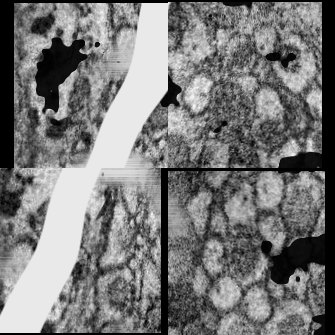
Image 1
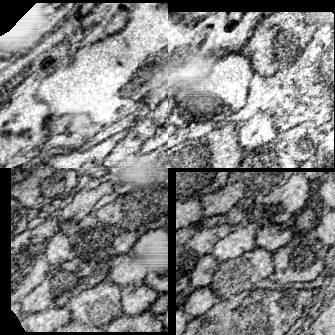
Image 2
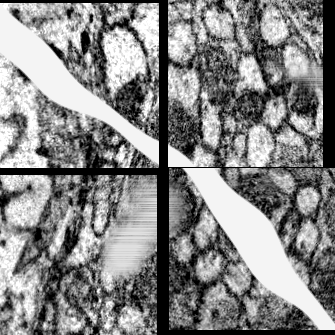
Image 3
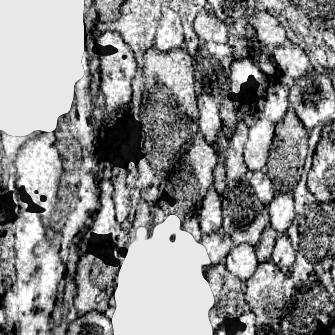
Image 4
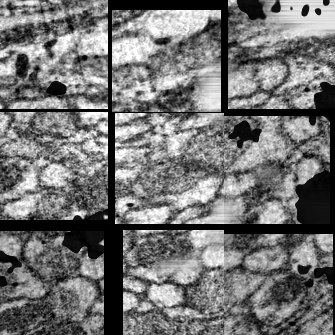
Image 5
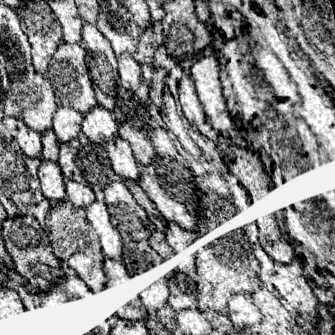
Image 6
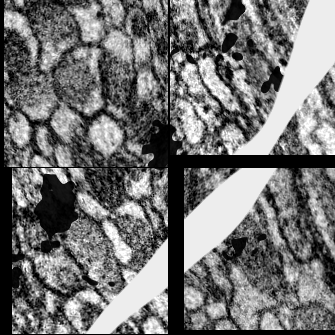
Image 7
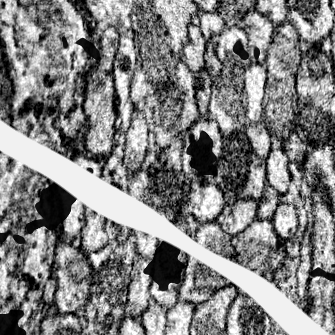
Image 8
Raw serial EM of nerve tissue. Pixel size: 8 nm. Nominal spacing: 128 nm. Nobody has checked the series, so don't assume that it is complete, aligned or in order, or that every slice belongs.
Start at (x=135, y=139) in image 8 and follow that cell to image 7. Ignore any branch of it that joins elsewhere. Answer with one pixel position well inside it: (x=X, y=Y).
(x=195, y=133)

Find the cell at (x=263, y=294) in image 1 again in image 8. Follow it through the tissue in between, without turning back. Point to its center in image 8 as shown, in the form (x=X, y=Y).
(x=236, y=217)

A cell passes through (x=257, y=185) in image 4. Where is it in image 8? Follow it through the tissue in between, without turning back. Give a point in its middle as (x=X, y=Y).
(x=259, y=137)

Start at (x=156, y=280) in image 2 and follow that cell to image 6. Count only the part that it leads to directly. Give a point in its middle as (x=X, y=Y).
(x=81, y=159)

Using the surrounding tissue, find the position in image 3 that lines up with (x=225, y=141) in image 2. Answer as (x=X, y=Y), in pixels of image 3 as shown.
(x=173, y=93)

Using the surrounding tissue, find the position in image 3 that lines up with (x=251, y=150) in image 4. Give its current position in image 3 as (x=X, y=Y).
(x=248, y=143)

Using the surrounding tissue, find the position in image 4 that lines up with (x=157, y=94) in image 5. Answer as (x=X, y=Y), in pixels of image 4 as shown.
(x=85, y=155)

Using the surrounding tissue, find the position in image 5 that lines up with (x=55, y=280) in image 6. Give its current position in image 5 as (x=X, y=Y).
(x=264, y=303)

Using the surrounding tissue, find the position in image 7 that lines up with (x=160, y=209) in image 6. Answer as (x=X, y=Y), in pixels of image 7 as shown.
(x=152, y=214)

